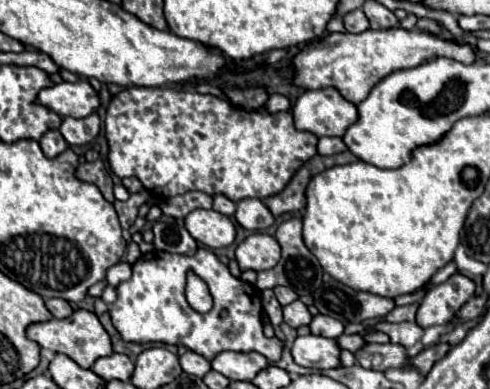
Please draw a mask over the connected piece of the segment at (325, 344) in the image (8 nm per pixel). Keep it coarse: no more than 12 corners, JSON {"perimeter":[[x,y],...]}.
{"perimeter":[[320,335],[296,337],[292,359],[302,367],[340,367],[340,347]]}

